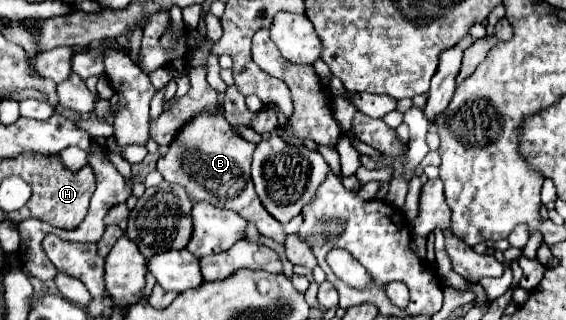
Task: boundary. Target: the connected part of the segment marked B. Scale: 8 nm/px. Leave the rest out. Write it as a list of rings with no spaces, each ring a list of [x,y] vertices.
[[[199,112],[179,128],[173,142],[169,144],[167,154],[157,160],[157,170],[167,182],[185,186],[191,202],[207,200],[221,208],[235,210],[245,220],[253,222],[263,236],[285,244],[283,226],[273,220],[269,212],[265,212],[261,200],[257,200],[257,192],[253,192],[253,180],[249,176],[253,148],[255,144],[233,134],[223,112]]]

